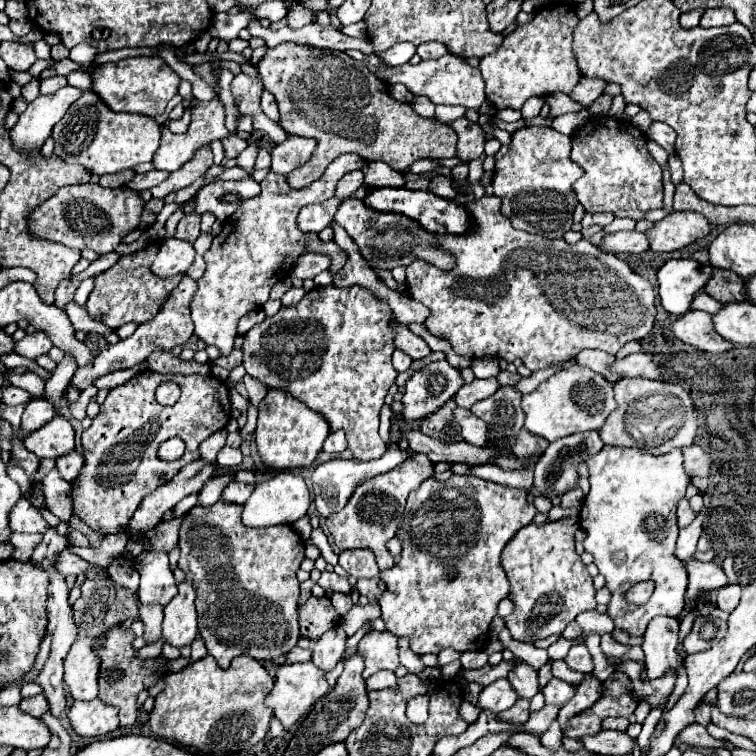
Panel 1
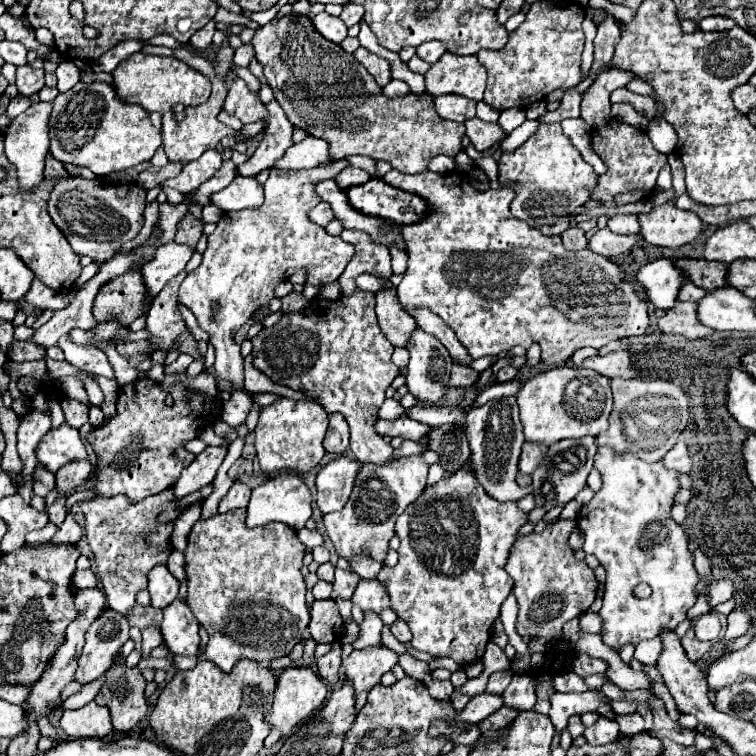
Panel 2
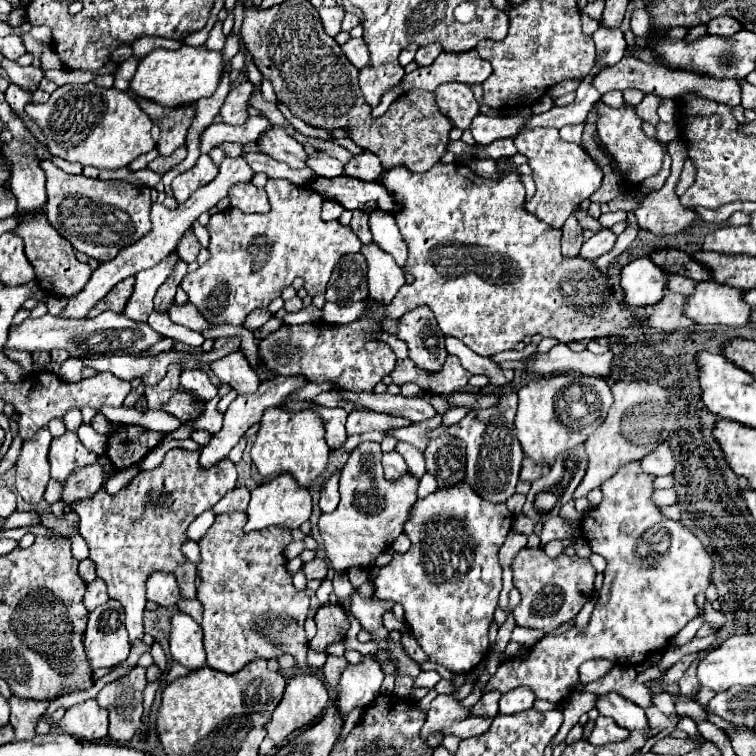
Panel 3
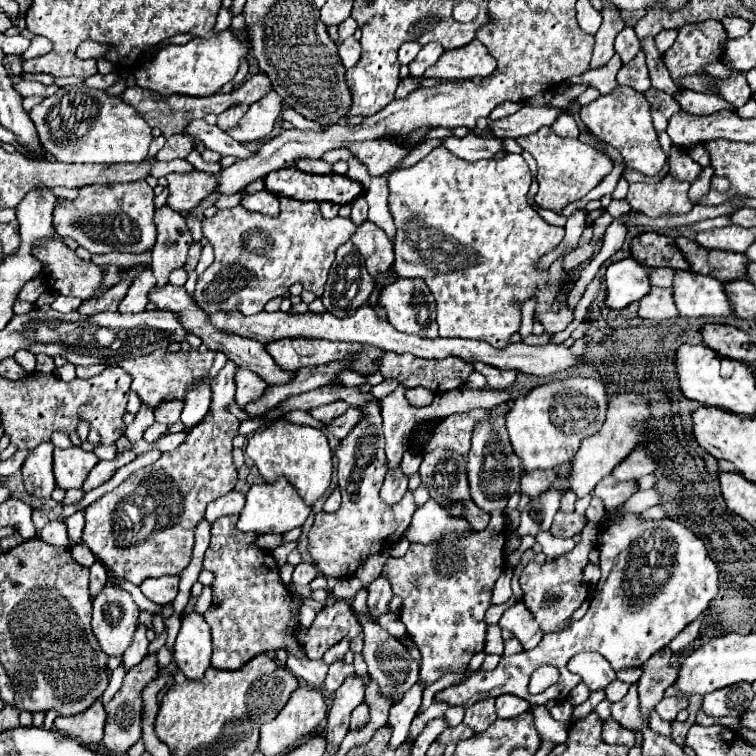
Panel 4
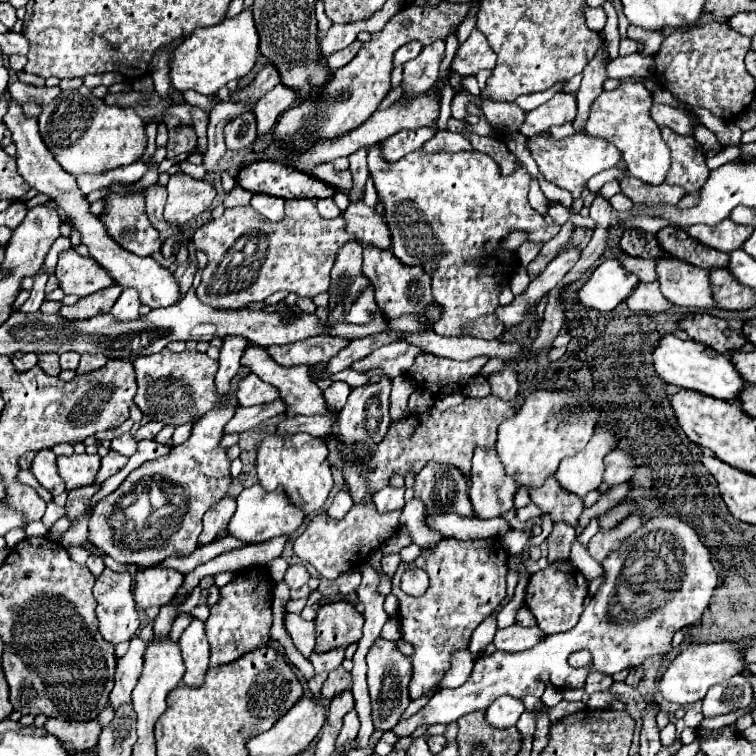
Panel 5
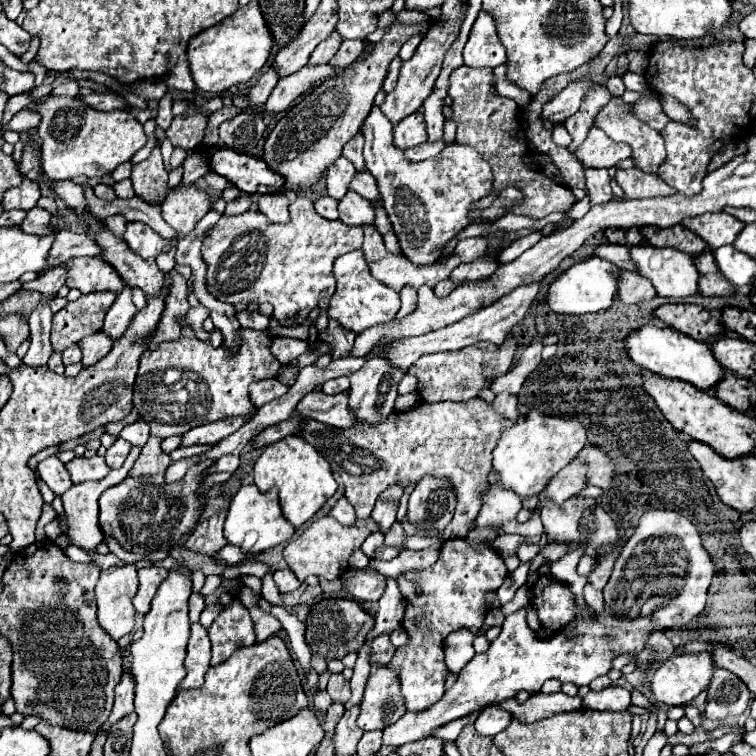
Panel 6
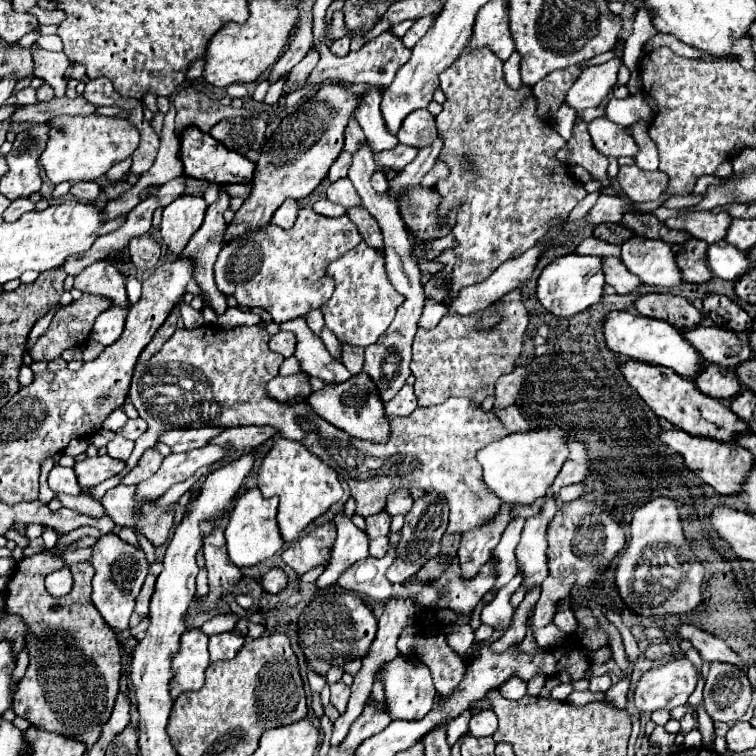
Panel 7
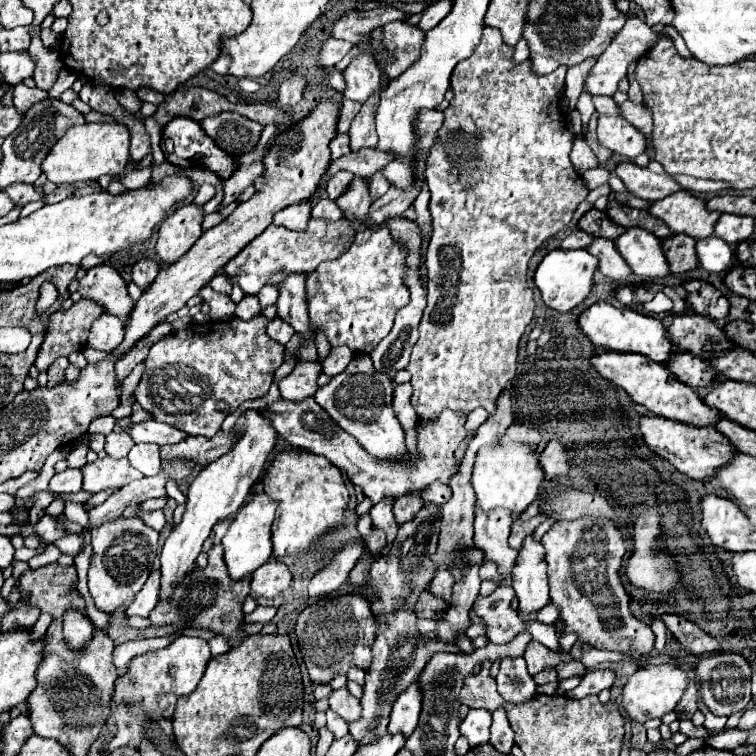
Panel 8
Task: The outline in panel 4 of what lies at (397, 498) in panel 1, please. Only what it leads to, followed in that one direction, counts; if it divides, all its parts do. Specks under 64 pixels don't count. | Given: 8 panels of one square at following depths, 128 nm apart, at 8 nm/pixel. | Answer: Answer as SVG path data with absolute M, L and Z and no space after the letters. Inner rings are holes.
M380 400L362 404L360 412L360 422L348 432L346 438L340 440L340 446L334 450L338 456L338 488L342 492L342 506L336 514L318 512L312 528L308 530L308 554L312 556L314 566L322 576L336 579L350 578L368 556L392 548L392 544L398 542L410 526L412 514L416 510L410 492L396 506L388 506L378 498L382 480L388 472Z

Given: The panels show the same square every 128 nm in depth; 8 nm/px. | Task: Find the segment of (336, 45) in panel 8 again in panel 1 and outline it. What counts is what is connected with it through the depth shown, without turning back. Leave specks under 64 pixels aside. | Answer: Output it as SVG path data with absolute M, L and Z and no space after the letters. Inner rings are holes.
M450 52L436 58L436 60L424 60L418 66L402 64L400 68L388 68L388 64L380 64L380 56L376 56L376 54L366 56L364 64L366 64L368 70L372 70L372 74L378 80L384 80L388 86L392 86L396 82L402 82L412 94L424 94L434 104L460 104L460 106L478 110L486 102L484 80L480 76L480 70L470 66L464 58L460 58L456 54L450 54Z

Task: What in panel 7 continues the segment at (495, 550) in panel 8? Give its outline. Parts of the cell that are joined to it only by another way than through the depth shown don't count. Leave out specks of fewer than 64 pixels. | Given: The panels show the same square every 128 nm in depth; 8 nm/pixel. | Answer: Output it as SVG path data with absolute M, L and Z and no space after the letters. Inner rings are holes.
M204 324L204 326L194 328L194 330L182 328L182 330L176 330L174 336L170 336L168 342L146 364L136 364L136 370L134 370L134 376L132 376L132 386L130 386L130 392L128 392L128 400L136 406L140 418L144 418L148 422L148 430L136 440L136 448L134 448L130 460L126 462L128 466L122 473L92 487L90 496L96 500L101 500L108 490L119 485L120 480L136 466L142 452L158 442L158 434L162 430L172 430L172 428L228 428L228 426L246 426L246 424L268 424L268 426L278 428L282 438L302 442L304 446L310 448L310 452L314 456L318 456L322 462L332 466L348 482L348 486L352 490L352 498L356 500L356 512L362 514L362 516L382 512L390 492L412 490L412 488L420 488L420 490L426 490L426 492L436 490L438 494L442 494L448 500L448 506L452 510L452 520L450 520L446 532L468 532L472 528L480 528L480 524L488 524L488 520L494 520L500 514L502 502L496 500L496 496L492 496L492 492L488 492L488 488L484 488L484 482L480 480L480 464L476 462L476 452L480 448L484 448L486 444L500 440L508 434L504 430L504 426L500 424L500 420L496 420L496 416L492 412L482 412L482 408L468 398L448 398L440 406L416 408L410 416L404 416L404 418L392 418L390 416L392 436L386 444L372 444L372 442L366 442L366 440L356 440L356 438L348 436L346 432L338 430L336 426L328 424L320 416L316 416L316 412L312 410L312 406L308 402L304 402L304 404L280 404L280 402L266 396L266 384L274 376L278 376L278 368L284 362L284 356L280 356L280 354L276 354L268 348L268 338L270 338L270 334L262 324L236 326L236 328L230 328L230 330L224 330L224 328L218 328L218 326L212 326L212 324ZM196 360L200 360L200 392L190 390L190 406L186 406L186 400L184 400L186 390L182 390L182 388L174 390L174 392L172 390L154 390L156 384L164 384L164 382L176 384L176 378L168 370L170 362L186 362L186 364L192 364L196 368Z

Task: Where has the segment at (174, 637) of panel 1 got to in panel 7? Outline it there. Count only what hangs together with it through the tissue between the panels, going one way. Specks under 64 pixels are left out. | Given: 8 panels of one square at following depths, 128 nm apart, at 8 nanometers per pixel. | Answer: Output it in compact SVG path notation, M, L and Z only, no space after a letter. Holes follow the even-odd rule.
M200 630L184 632L178 652L172 654L174 678L170 680L170 696L178 698L182 692L200 690L208 664L208 636Z

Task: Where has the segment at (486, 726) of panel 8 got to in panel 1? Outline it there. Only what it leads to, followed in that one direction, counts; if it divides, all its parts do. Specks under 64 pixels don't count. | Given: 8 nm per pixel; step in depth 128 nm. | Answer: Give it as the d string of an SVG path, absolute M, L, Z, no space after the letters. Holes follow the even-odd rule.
M518 662L518 666L508 674L508 680L518 698L532 698L540 691L538 673L526 662Z

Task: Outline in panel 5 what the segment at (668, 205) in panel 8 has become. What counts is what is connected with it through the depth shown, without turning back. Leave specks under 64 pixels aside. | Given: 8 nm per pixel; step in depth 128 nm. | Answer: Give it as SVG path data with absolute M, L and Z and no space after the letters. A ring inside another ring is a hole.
M726 218L726 220L722 220L716 226L704 226L704 224L690 226L688 234L692 238L696 238L704 246L716 248L720 252L732 252L732 250L740 248L748 240L752 230L754 228L742 226L742 224L734 224L730 218Z

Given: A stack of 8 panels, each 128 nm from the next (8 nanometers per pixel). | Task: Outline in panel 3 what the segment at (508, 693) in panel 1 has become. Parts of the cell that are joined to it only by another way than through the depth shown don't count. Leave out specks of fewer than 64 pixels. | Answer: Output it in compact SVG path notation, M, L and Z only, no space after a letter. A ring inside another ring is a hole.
M438 694L430 704L430 712L420 730L420 736L422 736L422 740L426 740L430 734L440 732L442 728L446 728L450 724L464 720L466 716L470 716L470 710L462 708L458 700L446 696L446 694Z

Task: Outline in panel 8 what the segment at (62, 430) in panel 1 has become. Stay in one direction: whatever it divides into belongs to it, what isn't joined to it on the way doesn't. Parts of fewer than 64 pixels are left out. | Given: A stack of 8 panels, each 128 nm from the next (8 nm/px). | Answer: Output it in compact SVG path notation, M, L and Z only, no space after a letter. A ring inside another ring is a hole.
M110 456L96 460L92 464L86 464L82 468L82 474L84 474L84 490L92 494L102 492L106 488L122 488L132 480L144 478L142 472L132 468L128 458L114 460Z

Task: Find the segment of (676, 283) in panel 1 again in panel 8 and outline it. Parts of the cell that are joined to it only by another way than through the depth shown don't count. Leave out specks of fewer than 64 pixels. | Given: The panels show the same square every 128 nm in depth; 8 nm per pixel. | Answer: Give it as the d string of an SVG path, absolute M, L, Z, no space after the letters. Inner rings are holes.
M552 250L544 256L540 262L534 282L542 292L542 300L546 306L558 310L558 312L568 312L574 306L578 306L590 292L592 288L592 276L598 266L598 260L588 252L588 250Z

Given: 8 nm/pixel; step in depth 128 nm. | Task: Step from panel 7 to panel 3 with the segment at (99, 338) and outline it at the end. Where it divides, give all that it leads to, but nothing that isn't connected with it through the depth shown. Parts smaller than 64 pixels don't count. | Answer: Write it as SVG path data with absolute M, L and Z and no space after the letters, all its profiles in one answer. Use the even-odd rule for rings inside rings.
M176 254L164 258L160 264L156 264L154 268L148 268L144 272L138 272L136 274L136 284L134 284L134 292L126 304L126 310L124 314L132 320L138 320L138 322L146 322L154 304L154 294L158 290L158 286L168 278L172 266L176 262Z

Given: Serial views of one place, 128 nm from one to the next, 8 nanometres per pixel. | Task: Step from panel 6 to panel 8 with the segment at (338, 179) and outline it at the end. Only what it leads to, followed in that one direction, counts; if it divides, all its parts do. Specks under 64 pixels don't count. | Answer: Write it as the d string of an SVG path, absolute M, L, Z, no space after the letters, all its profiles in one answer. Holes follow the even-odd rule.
M336 132L336 136L334 136L332 142L330 142L330 150L332 150L332 158L338 158L338 156L348 154L348 152L350 152L350 140L348 140L348 134Z

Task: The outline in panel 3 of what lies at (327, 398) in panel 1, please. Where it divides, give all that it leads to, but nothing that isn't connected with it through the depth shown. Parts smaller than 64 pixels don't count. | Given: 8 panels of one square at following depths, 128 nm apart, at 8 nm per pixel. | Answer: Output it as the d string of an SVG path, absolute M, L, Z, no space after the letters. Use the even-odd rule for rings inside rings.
M368 316L340 328L330 328L324 322L318 322L318 326L284 324L280 330L260 340L258 352L274 374L282 374L282 376L302 374L312 382L328 380L328 382L336 382L338 388L362 392L362 390L372 390L386 374L392 372L396 364L396 356L392 348L384 342L372 340L372 334L376 330L380 330L380 326L370 322ZM398 452L384 454L382 456L382 466L384 466L384 476L388 476L390 482L396 482L406 472L406 462Z

